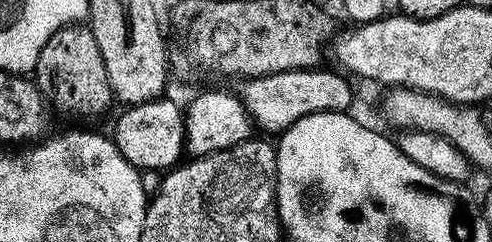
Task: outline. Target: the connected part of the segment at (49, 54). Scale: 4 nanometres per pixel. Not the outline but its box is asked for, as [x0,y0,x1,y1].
[32,26,116,120]

